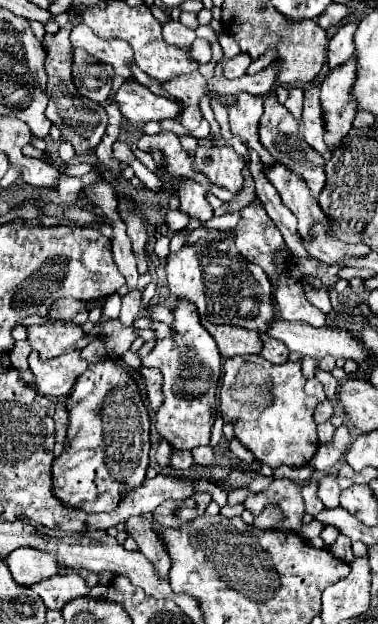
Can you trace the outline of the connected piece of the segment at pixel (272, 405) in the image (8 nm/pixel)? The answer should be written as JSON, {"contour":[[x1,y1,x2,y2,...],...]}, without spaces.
{"contour":[[238,355,226,359,222,365,220,415,224,421,236,421,236,439,246,445,260,463,272,469,280,465,304,467,318,449,314,423,318,401,304,393,304,383,300,363,292,361,274,365,260,355]]}

